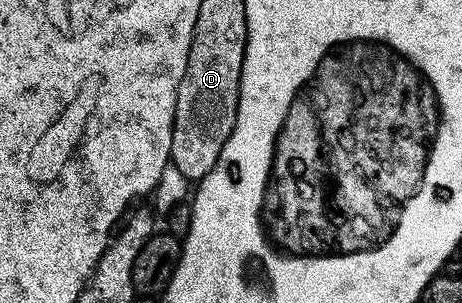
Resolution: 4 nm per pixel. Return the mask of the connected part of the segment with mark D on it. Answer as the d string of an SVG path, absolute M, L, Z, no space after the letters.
M192 45L188 67L178 88L170 160L187 181L197 183L208 176L224 143L232 135L238 114L238 92L246 45Z

